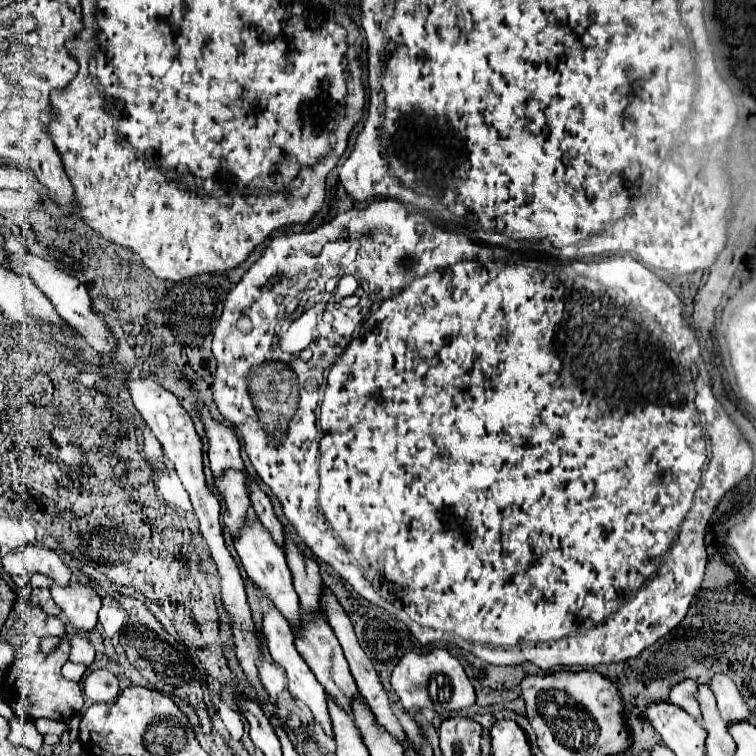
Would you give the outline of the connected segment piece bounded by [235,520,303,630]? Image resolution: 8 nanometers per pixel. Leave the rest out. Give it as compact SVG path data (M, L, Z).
M249 520L249 526L245 526L245 530L241 532L241 538L235 540L235 550L241 558L241 564L249 580L255 584L255 588L259 588L273 602L273 606L283 614L283 618L289 622L293 630L301 628L303 614L297 602L297 592L293 588L293 576L285 562L285 554L281 554L281 550L273 546L273 540L269 538L269 534L265 534L265 528L261 526L259 520Z

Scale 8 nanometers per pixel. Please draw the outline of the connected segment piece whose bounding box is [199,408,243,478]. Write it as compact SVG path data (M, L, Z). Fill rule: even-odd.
M199 408L199 412L209 438L209 460L213 476L219 478L225 470L243 470L243 460L239 456L239 440L233 428L211 420L211 414L205 408Z

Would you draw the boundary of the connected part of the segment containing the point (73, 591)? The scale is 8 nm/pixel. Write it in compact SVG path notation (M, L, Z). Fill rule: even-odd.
M73 584L69 590L61 586L51 586L55 604L63 610L67 622L79 632L91 632L97 624L97 612L101 608L101 598L91 586Z

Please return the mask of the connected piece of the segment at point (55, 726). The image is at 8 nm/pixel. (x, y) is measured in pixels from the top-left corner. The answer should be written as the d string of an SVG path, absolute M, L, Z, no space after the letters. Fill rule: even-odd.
M38 718L35 720L35 728L37 728L41 734L57 734L57 736L61 736L63 732L67 732L66 722L49 718Z

